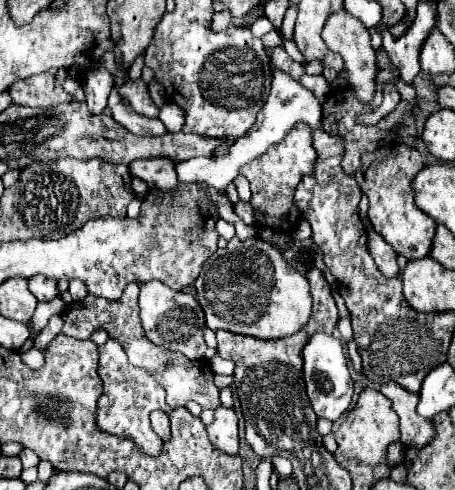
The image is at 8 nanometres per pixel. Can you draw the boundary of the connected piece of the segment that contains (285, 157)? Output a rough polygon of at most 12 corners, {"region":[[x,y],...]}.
{"region":[[312,128],[240,168],[262,226],[290,232],[294,190],[314,172]]}

